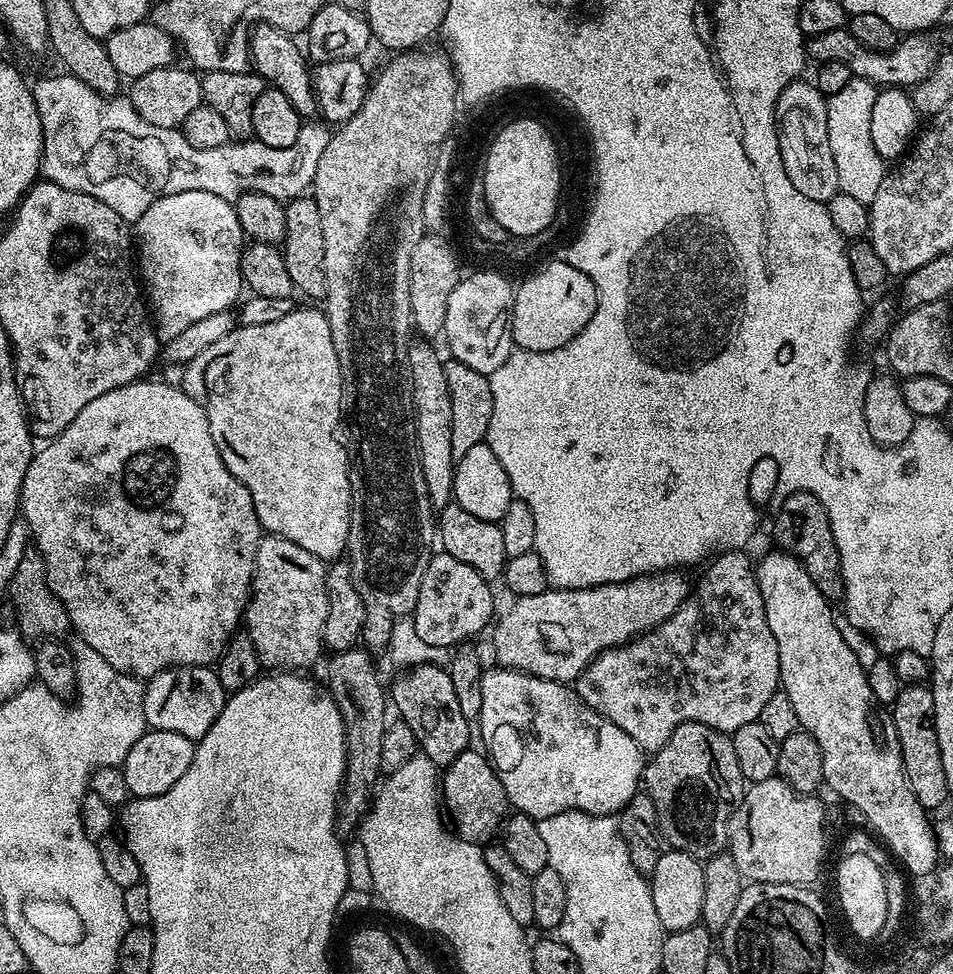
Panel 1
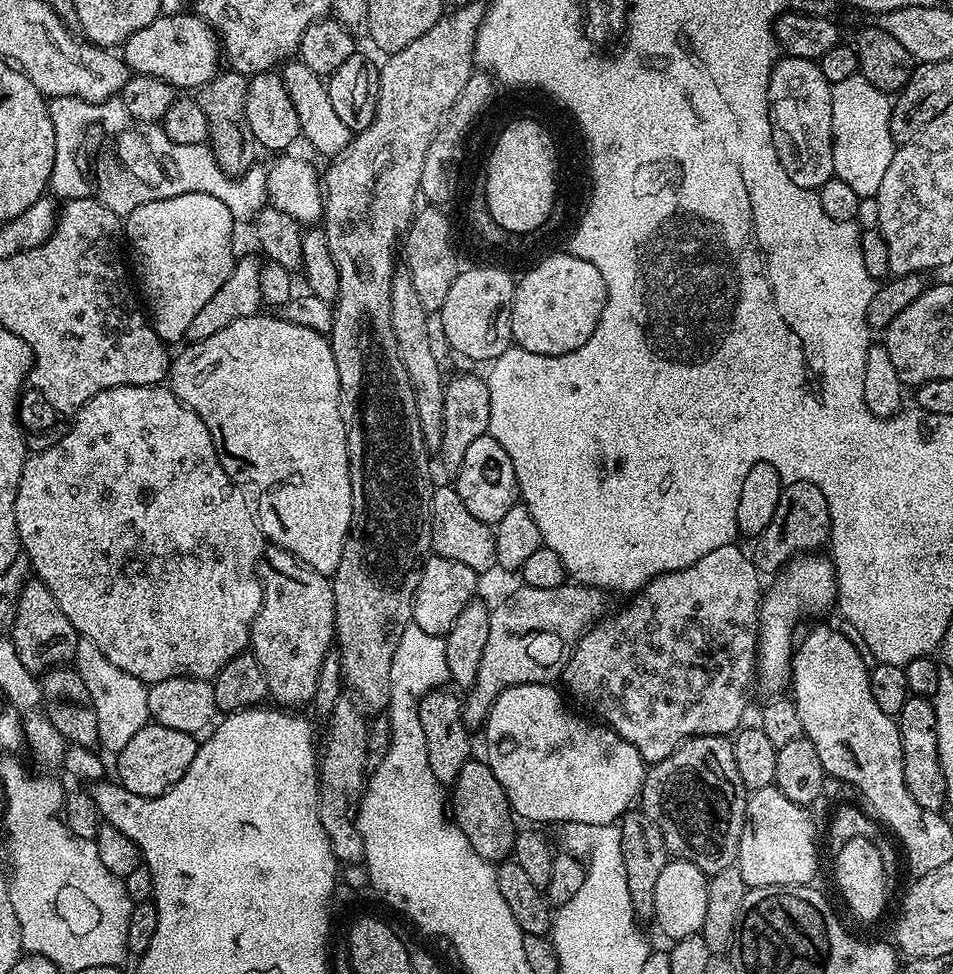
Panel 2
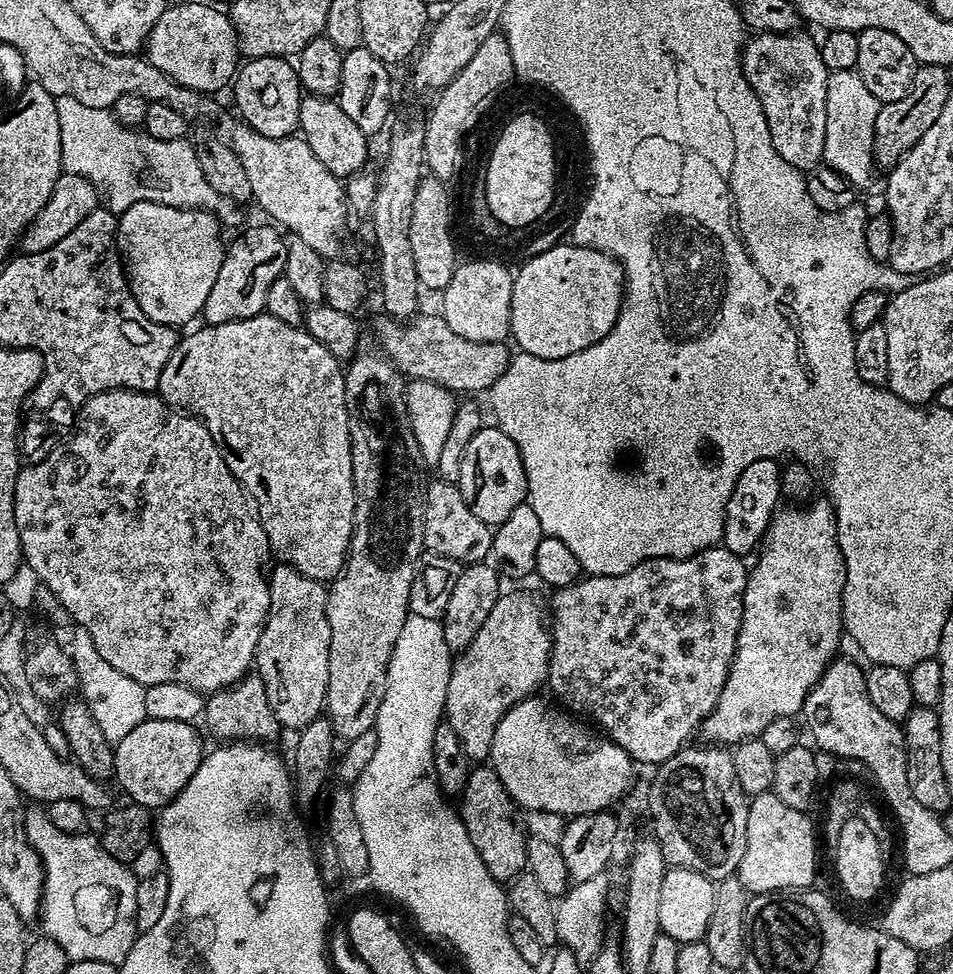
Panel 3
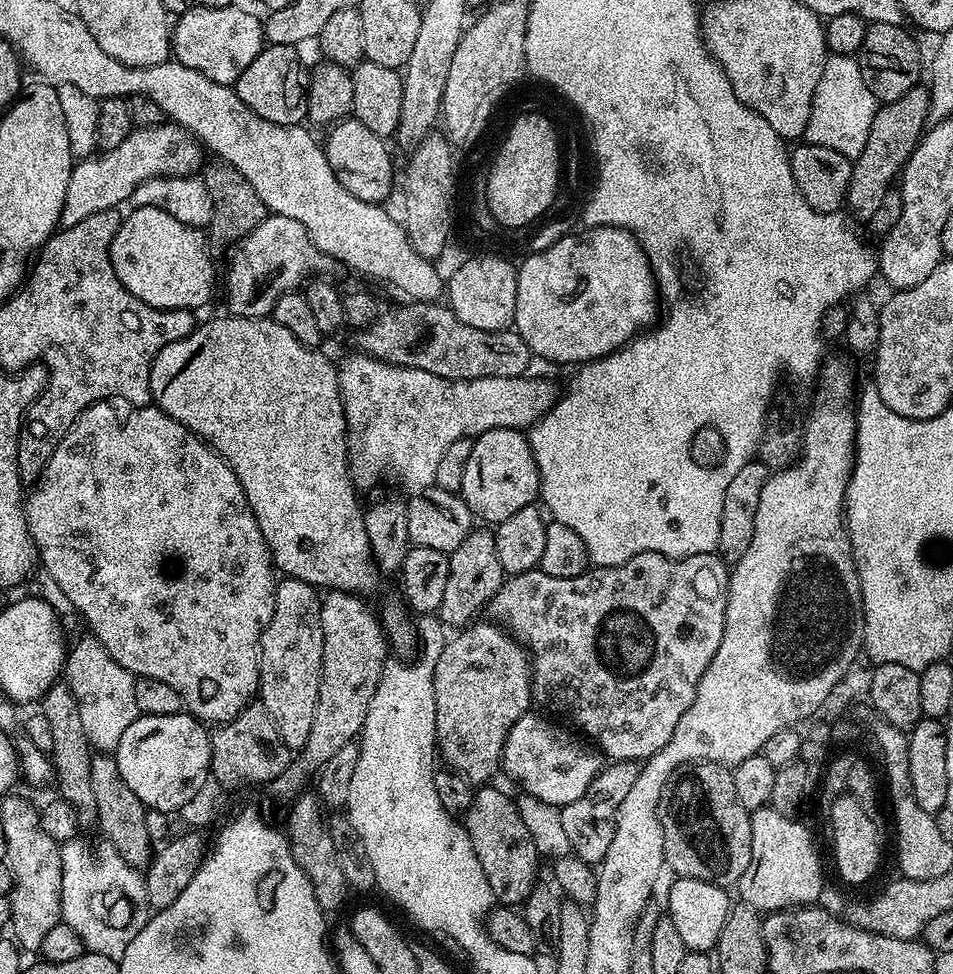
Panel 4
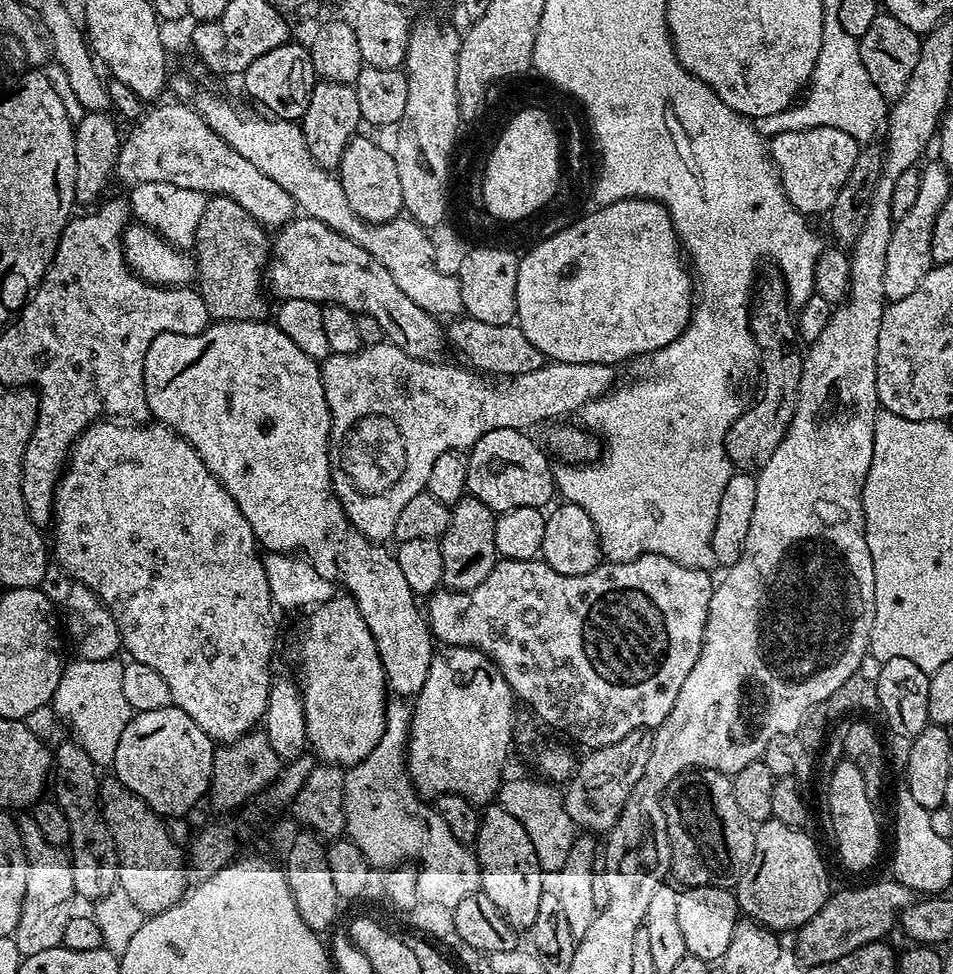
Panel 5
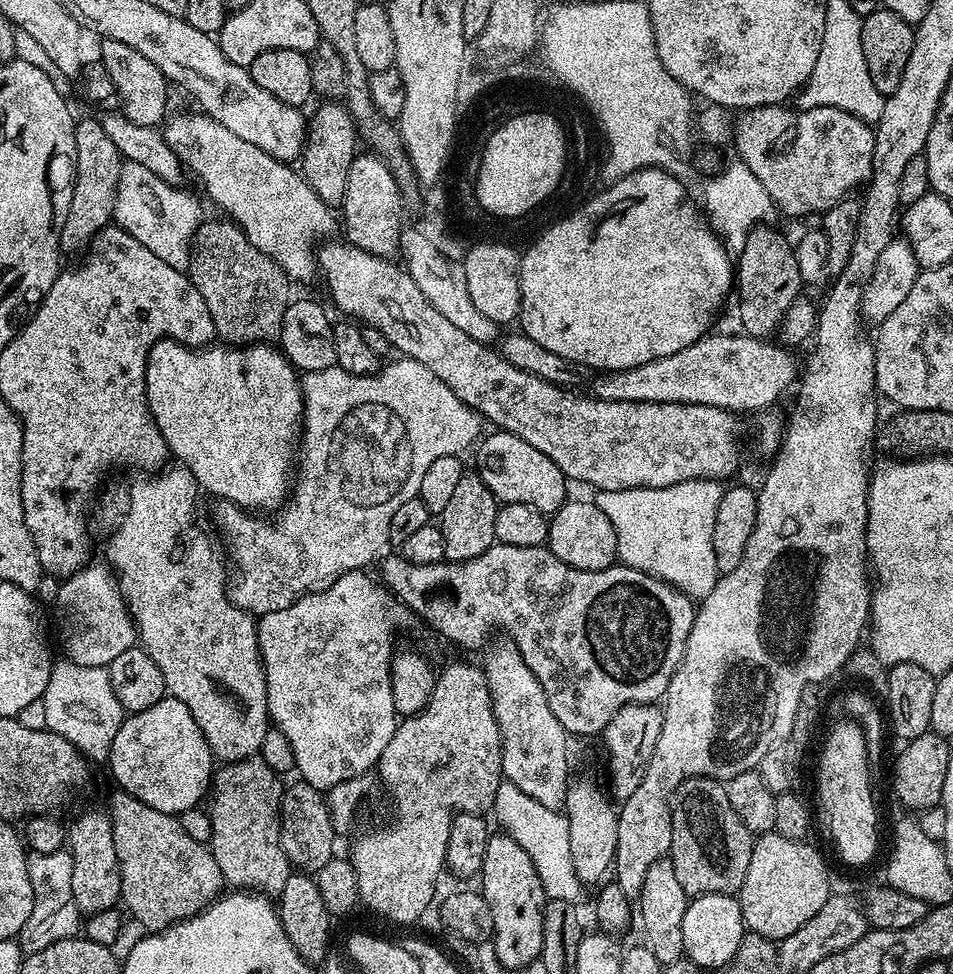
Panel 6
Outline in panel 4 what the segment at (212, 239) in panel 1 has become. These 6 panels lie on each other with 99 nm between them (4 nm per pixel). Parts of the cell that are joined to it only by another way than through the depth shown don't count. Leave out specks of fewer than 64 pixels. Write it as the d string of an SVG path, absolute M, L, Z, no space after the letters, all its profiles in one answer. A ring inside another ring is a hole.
M136 206L133 209L121 219L108 247L112 269L122 286L151 308L197 310L202 307L212 296L212 260L208 257L209 241L205 233L178 222L178 218L161 208Z

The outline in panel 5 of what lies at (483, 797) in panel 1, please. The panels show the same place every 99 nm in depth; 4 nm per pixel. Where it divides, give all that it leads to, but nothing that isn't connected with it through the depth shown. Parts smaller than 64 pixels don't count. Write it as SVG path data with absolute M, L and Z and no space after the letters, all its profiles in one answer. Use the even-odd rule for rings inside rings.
M499 806L485 807L474 851L480 867L480 891L498 906L512 928L531 930L534 918L538 918L538 902L542 902L546 890L546 873L538 862L538 854L534 854L534 842L530 842L530 834L526 834L522 822L518 822L510 810Z

